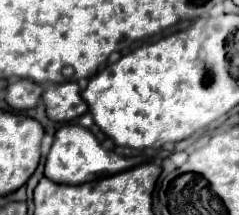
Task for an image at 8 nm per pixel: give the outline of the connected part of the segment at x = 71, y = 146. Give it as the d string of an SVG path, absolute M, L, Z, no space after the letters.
M68 123L68 125L62 125L54 135L52 149L46 157L44 175L54 183L76 185L76 183L96 181L108 175L116 175L120 171L136 167L138 163L142 163L142 157L122 157L110 149L104 149L90 129L80 127L78 123Z

